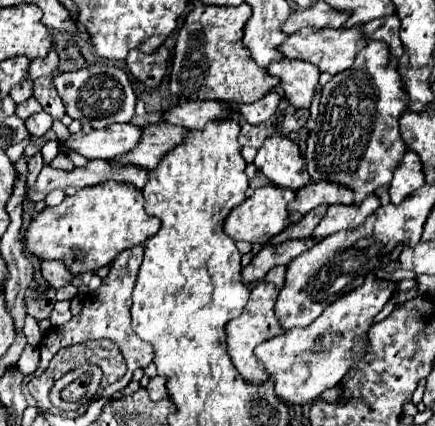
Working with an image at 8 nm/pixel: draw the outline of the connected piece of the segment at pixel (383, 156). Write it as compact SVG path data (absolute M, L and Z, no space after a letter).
M367 41L367 45L357 55L351 69L335 75L323 89L321 89L321 103L319 103L319 117L315 119L315 127L307 139L305 163L307 171L313 181L329 181L339 183L347 189L353 189L355 201L353 205L361 205L367 195L373 195L379 187L387 187L391 183L393 171L397 169L403 153L407 153L407 145L403 145L403 137L399 133L399 117L409 109L407 105L407 91L403 91L403 77L397 73L399 59L391 57L389 45L385 41Z

